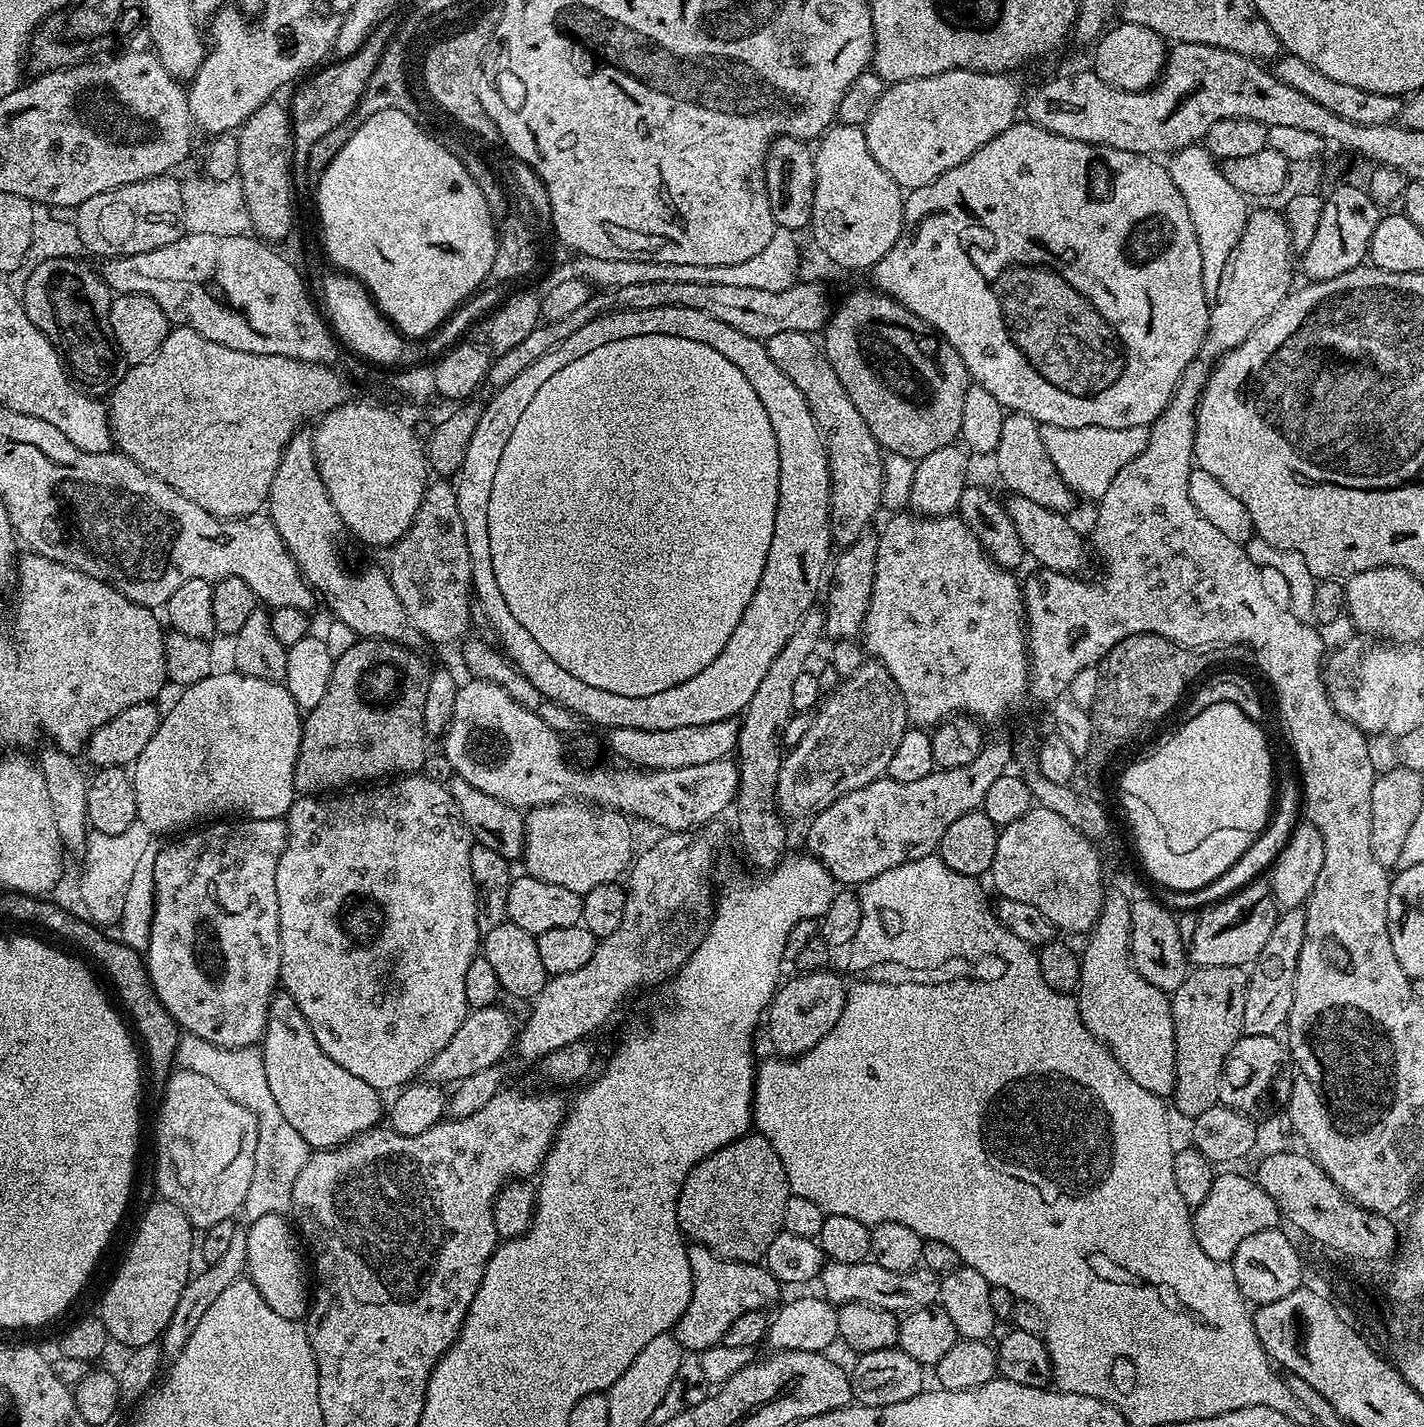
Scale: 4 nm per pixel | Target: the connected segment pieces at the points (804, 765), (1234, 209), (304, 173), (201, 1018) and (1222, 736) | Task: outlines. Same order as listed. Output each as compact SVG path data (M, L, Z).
M865 662L861 668L854 670L852 676L843 677L836 691L831 693L831 695L819 705L815 715L816 721L814 722L814 726L810 728L810 732L802 738L799 745L787 753L788 756L785 755L780 761L780 773L778 774L778 782L776 783L776 795L778 797L779 811L783 813L785 817L804 815L807 817L809 814L815 814L819 812L820 809L833 804L838 798L845 796L846 793L853 792L862 786L866 786L870 782L881 779L888 771L890 758L894 758L894 750L898 750L898 742L902 742L902 734L907 732L910 727L906 702L902 698L902 694L898 690L898 686L894 682L892 675L890 675L879 662Z
M1199 143L1178 149L1171 153L1169 160L1172 161L1167 161L1168 173L1174 186L1178 186L1178 194L1182 194L1182 202L1186 202L1186 210L1190 210L1190 222L1194 222L1198 234L1198 250L1202 250L1202 290L1211 298L1218 294L1222 266L1226 266L1226 258L1230 258L1230 250L1234 250L1248 221L1249 201L1230 184L1221 172L1221 165Z
M381 23L377 24L366 38L366 42L362 42L362 46L358 46L354 54L333 59L333 64L325 63L319 70L313 71L307 77L309 80L293 94L292 108L290 104L293 185L309 183L308 159L314 142L318 142L318 138L323 138L325 134L330 134L334 126L342 126L351 121L352 111L359 106L364 92L369 91L370 74L374 74L389 43L388 28L383 28Z
M236 818L231 822L212 822L204 827L181 835L176 838L181 838L181 840L176 840L173 844L167 845L165 843L161 847L158 858L154 858L152 873L154 874L156 903L152 906L152 925L150 926L146 949L148 976L152 980L156 997L160 999L162 1006L166 1006L166 1010L187 1035L204 1038L206 1042L214 1042L214 1046L222 1046L223 1048L250 1048L259 1045L264 1039L264 1031L268 1021L268 1007L277 991L280 978L280 923L278 922L276 871L278 870L278 858L288 840L288 826L283 819L250 820Z
M1236 707L1212 708L1212 712L1204 712L1200 720L1192 720L1192 724L1188 724L1188 728L1184 728L1184 732L1180 732L1180 736L1176 736L1176 740L1172 740L1172 744L1168 744L1168 748L1160 752L1160 756L1152 756L1148 764L1136 764L1136 768L1128 772L1128 780L1124 780L1125 794L1132 795L1139 801L1147 801L1147 804L1152 807L1152 812L1160 817L1160 821L1165 822L1165 828L1170 829L1172 840L1178 846L1188 845L1190 839L1206 838L1206 834L1212 828L1256 828L1259 832L1263 832L1268 827L1270 813L1274 808L1274 764L1272 768L1272 756L1268 753L1268 740L1264 737L1264 732L1260 727L1257 721L1250 719L1246 714L1240 716L1240 712L1236 712Z

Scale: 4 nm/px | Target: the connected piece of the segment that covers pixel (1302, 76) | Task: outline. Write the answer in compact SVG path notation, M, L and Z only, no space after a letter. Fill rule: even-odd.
M1281 55L1275 61L1274 71L1282 82L1286 82L1286 86L1298 90L1298 94L1306 94L1306 98L1326 106L1330 114L1338 114L1338 118L1346 118L1346 122L1354 122L1358 126L1391 124L1404 111L1405 101L1401 97L1374 94L1370 90L1358 90L1358 86L1346 86L1342 82L1334 82L1334 78L1326 78L1322 70L1314 70L1314 66L1302 62L1302 58L1297 56Z

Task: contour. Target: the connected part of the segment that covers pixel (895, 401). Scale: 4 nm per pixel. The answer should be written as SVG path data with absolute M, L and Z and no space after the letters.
M868 288L850 293L844 305L829 315L822 332L824 355L830 366L834 366L838 382L842 382L846 394L850 394L850 402L854 402L858 414L862 414L862 422L870 426L870 434L874 434L881 449L888 454L909 456L912 462L917 462L934 450L957 443L962 426L962 402L970 377L958 350L937 336L918 314L910 314L906 306L885 292Z

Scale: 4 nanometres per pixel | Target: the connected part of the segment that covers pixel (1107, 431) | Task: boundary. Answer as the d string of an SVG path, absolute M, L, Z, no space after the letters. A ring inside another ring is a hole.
M1053 424L1039 427L1040 437L1051 461L1054 462L1064 483L1073 493L1099 500L1104 496L1106 487L1122 470L1148 445L1148 428L1144 427L1078 427L1064 428Z

